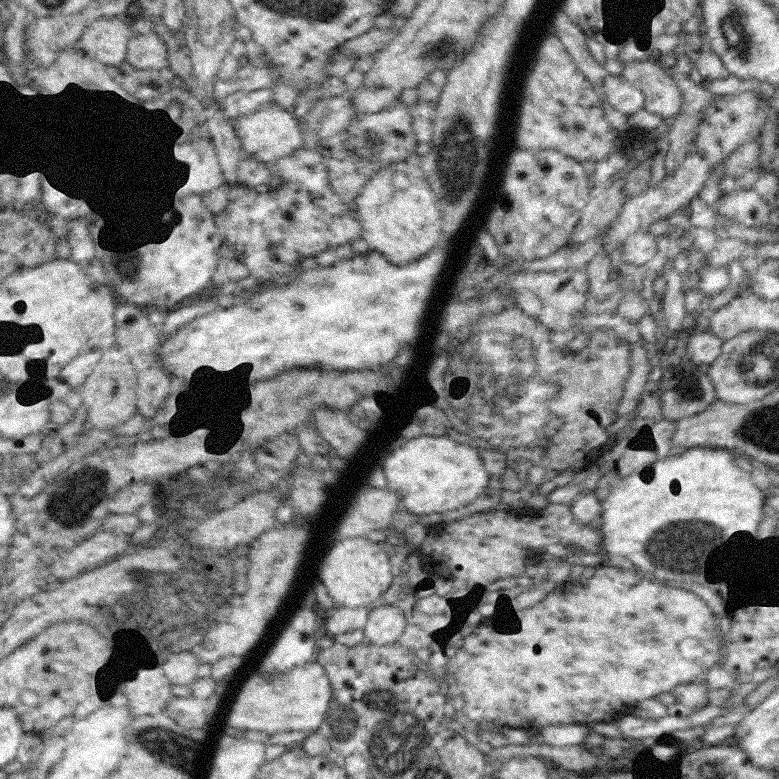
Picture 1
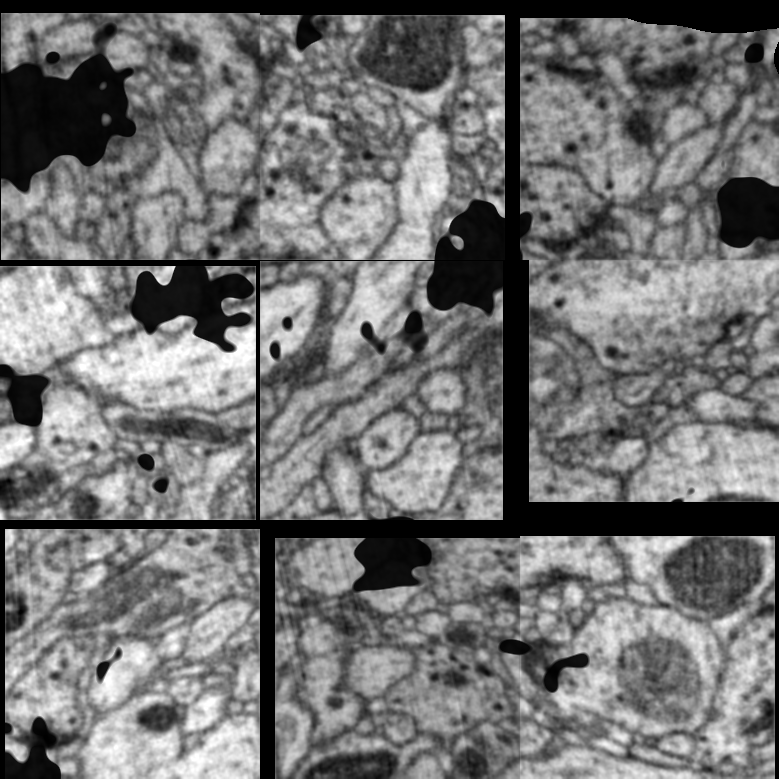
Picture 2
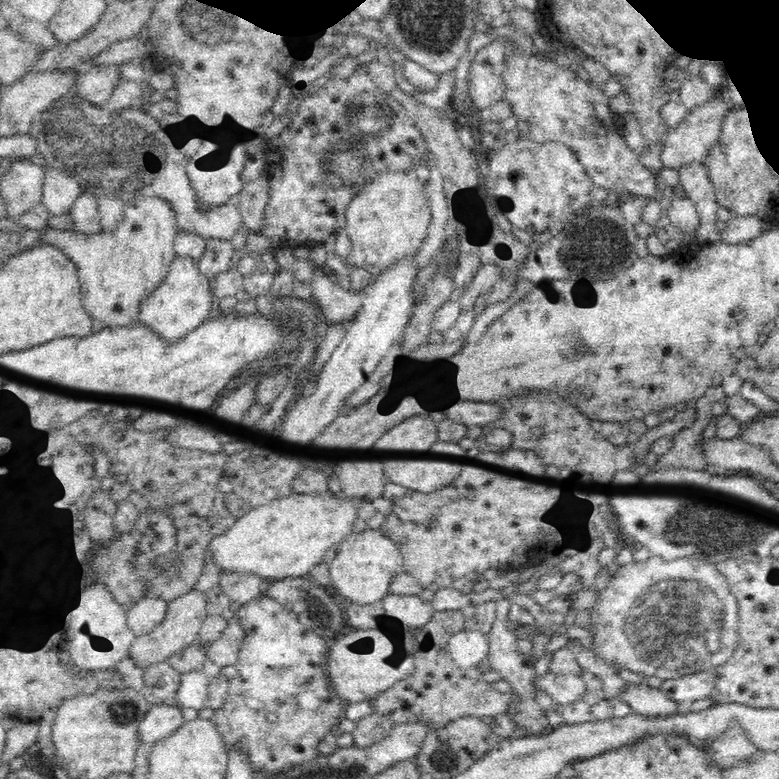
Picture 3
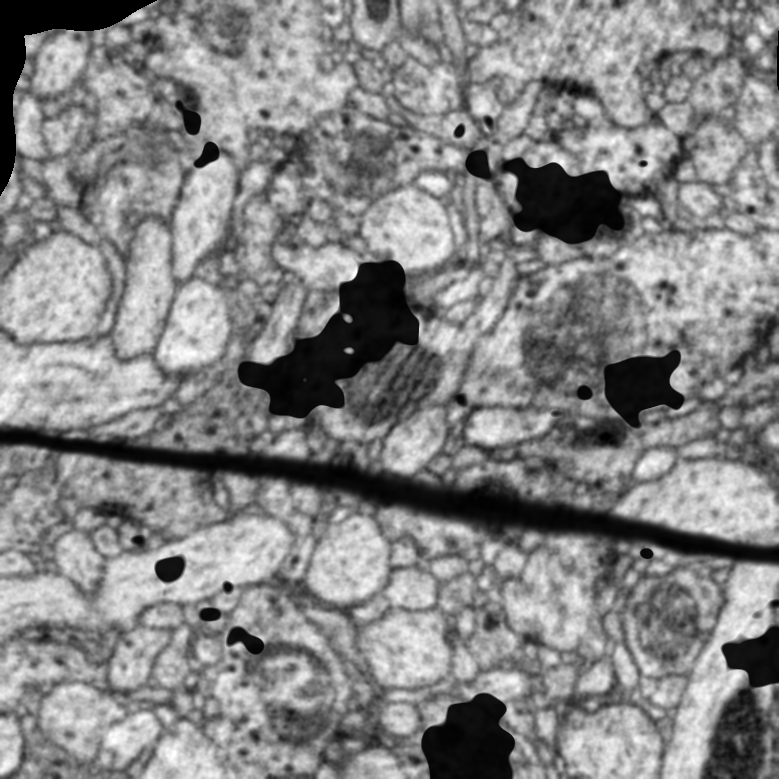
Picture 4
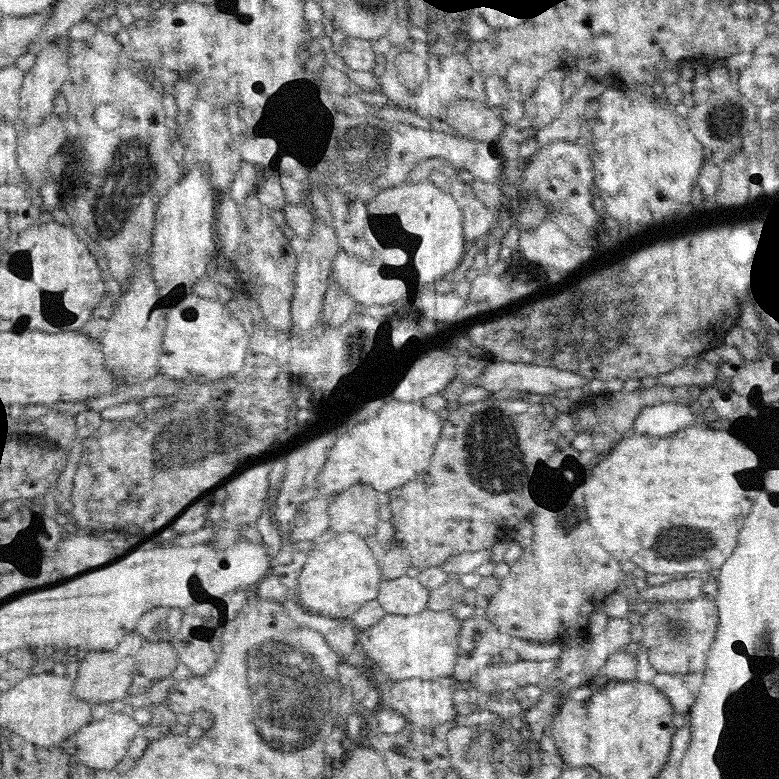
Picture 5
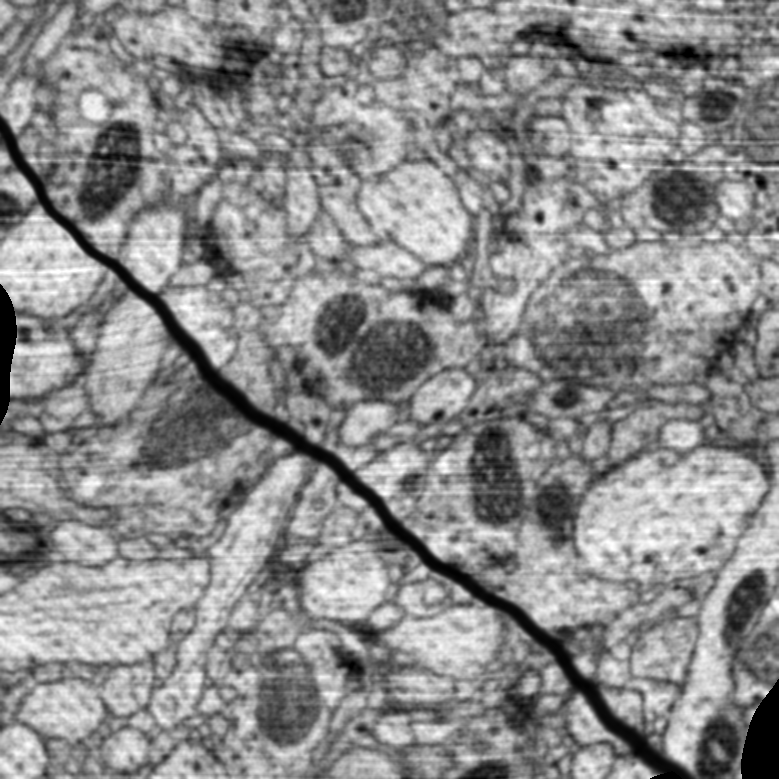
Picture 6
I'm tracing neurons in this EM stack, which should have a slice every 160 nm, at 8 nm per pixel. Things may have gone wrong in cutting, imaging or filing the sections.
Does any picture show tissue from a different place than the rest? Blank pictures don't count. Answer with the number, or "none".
none

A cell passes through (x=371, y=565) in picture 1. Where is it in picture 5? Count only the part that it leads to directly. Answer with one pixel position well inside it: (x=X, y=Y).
(x=339, y=576)

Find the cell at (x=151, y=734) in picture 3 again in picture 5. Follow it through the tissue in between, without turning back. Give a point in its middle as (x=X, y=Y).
(x=101, y=745)

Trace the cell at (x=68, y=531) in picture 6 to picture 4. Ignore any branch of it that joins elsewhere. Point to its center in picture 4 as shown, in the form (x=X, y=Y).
(x=75, y=553)

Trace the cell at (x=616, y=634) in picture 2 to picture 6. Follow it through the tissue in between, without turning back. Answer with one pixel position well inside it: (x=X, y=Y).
(x=666, y=650)

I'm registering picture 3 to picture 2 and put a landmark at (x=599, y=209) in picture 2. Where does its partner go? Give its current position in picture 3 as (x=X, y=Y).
(x=592, y=202)

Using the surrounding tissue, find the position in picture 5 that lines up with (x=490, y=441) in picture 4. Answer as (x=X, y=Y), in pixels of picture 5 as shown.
(x=489, y=391)

